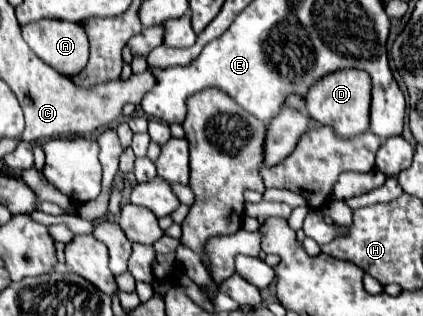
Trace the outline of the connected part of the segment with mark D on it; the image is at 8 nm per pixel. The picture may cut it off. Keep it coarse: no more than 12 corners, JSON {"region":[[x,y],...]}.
{"region":[[343,69],[307,93],[309,115],[351,139],[369,131],[371,77]]}

